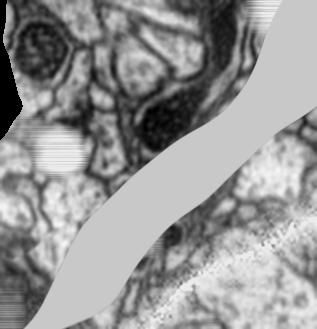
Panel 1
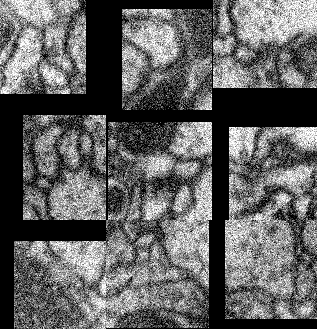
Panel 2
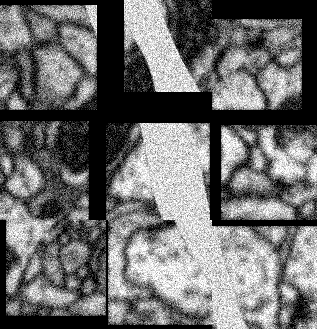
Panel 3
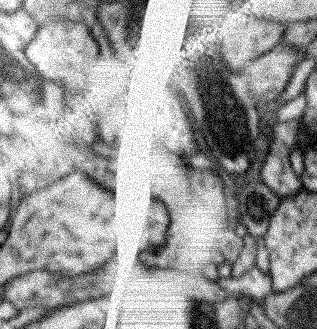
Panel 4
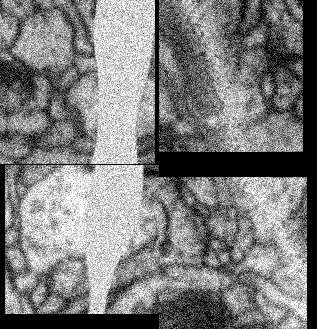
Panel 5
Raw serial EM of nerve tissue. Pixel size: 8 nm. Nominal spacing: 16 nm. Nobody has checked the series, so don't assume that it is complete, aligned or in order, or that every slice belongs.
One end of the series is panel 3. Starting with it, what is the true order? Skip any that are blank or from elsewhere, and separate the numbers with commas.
3, 4, 5, 1, 2

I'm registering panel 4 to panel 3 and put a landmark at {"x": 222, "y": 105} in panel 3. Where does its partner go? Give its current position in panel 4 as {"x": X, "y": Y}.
{"x": 75, "y": 65}

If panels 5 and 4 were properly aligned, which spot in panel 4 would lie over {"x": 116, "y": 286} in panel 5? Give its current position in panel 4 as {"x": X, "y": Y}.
{"x": 61, "y": 300}

